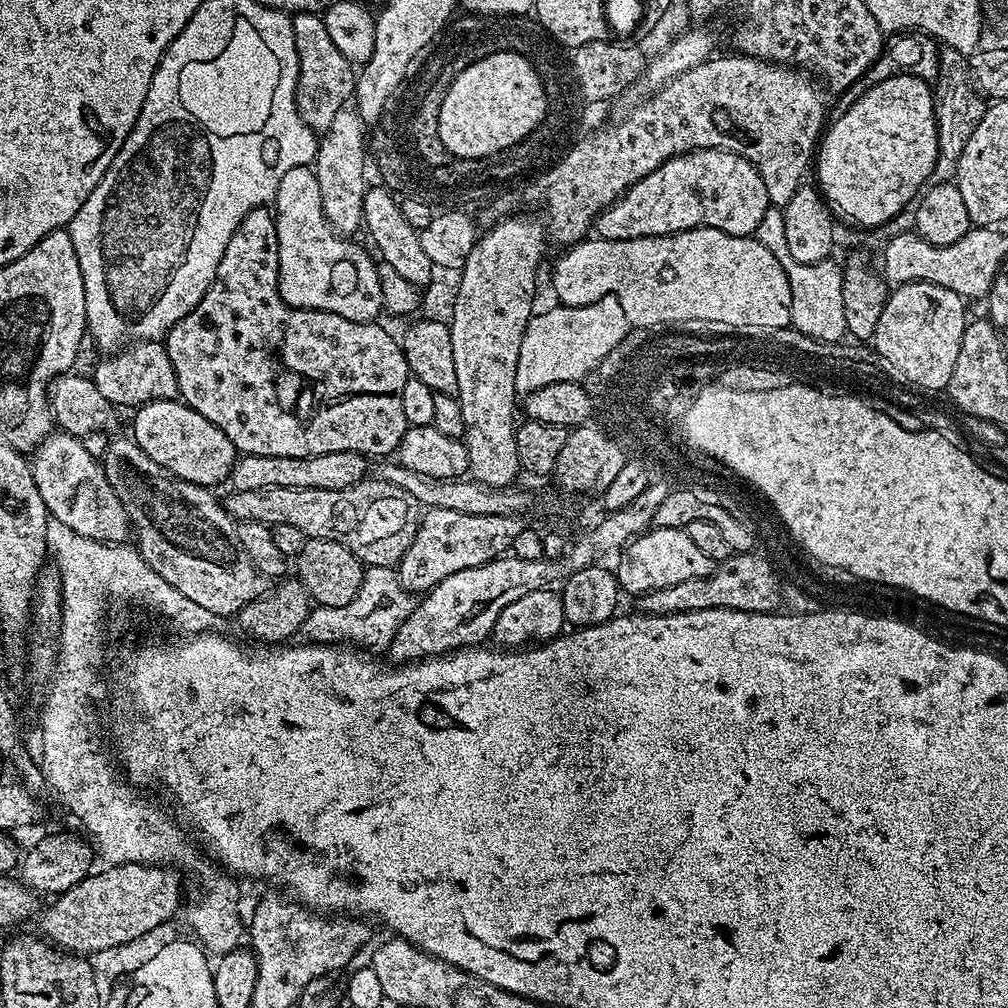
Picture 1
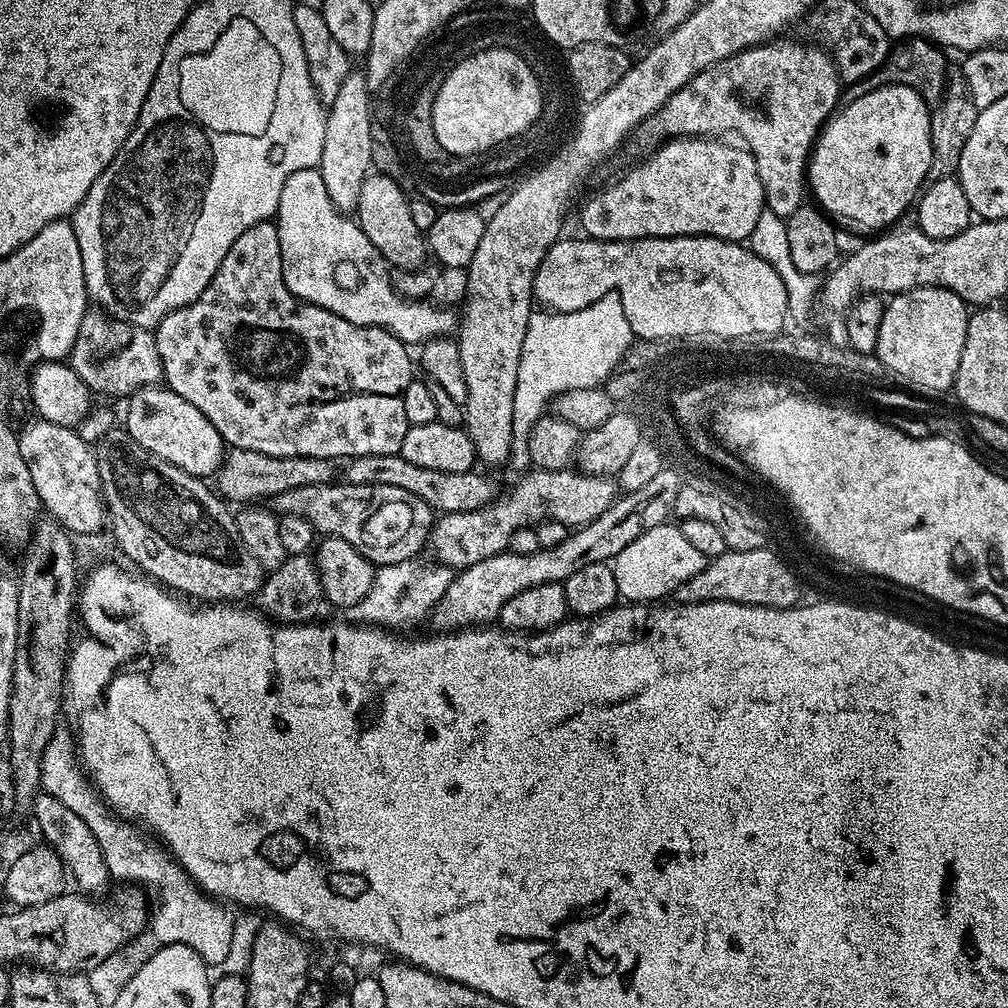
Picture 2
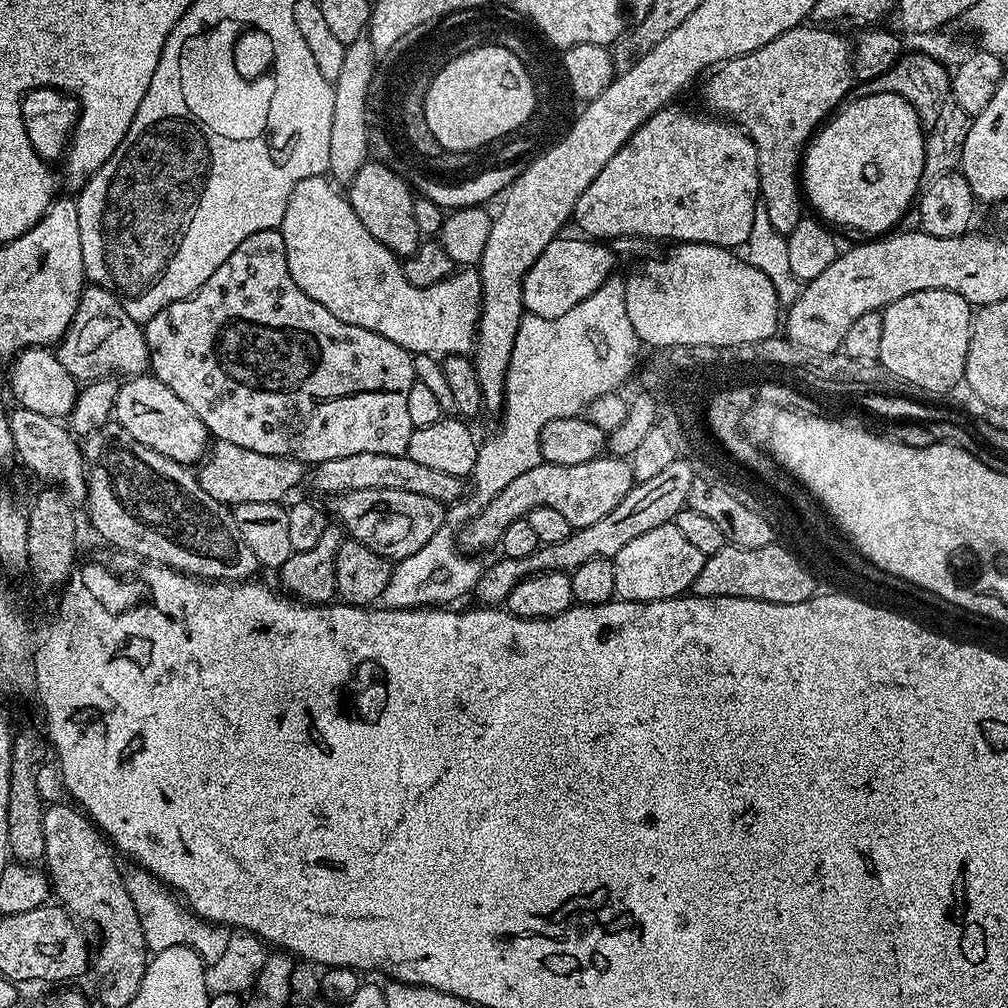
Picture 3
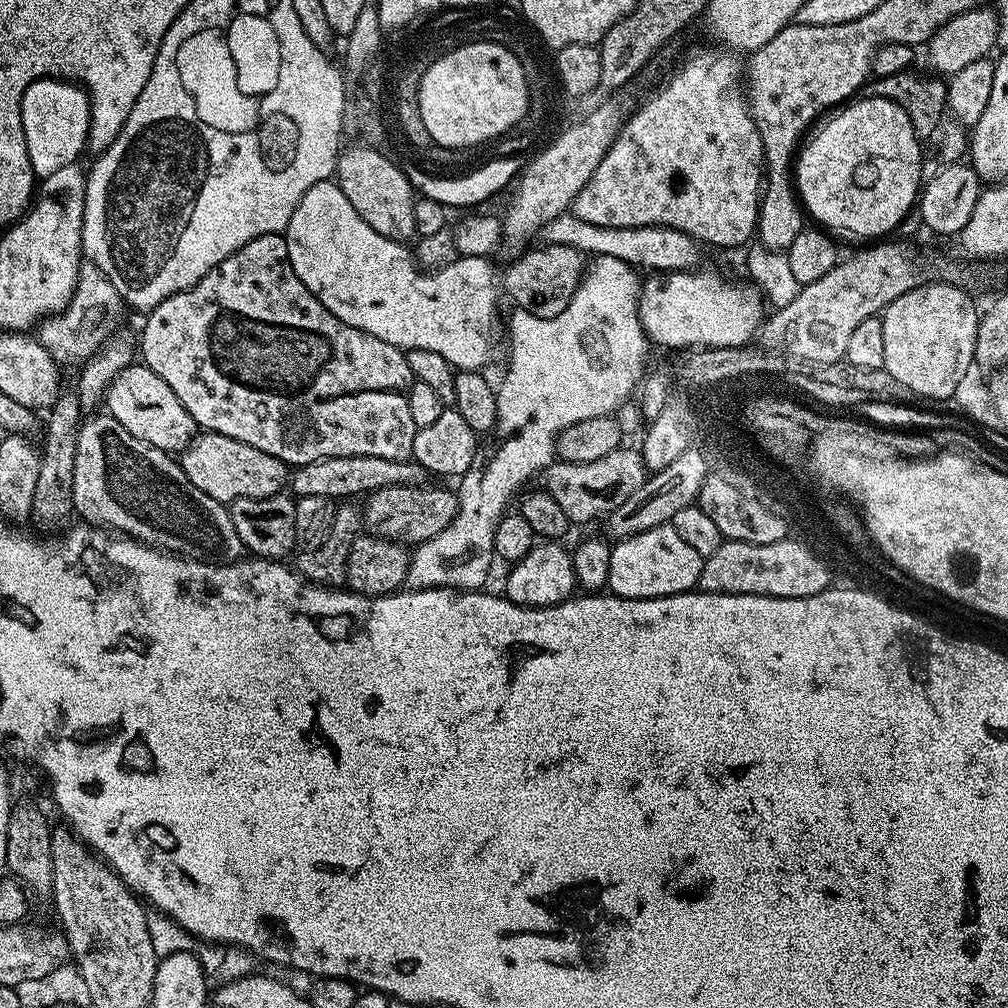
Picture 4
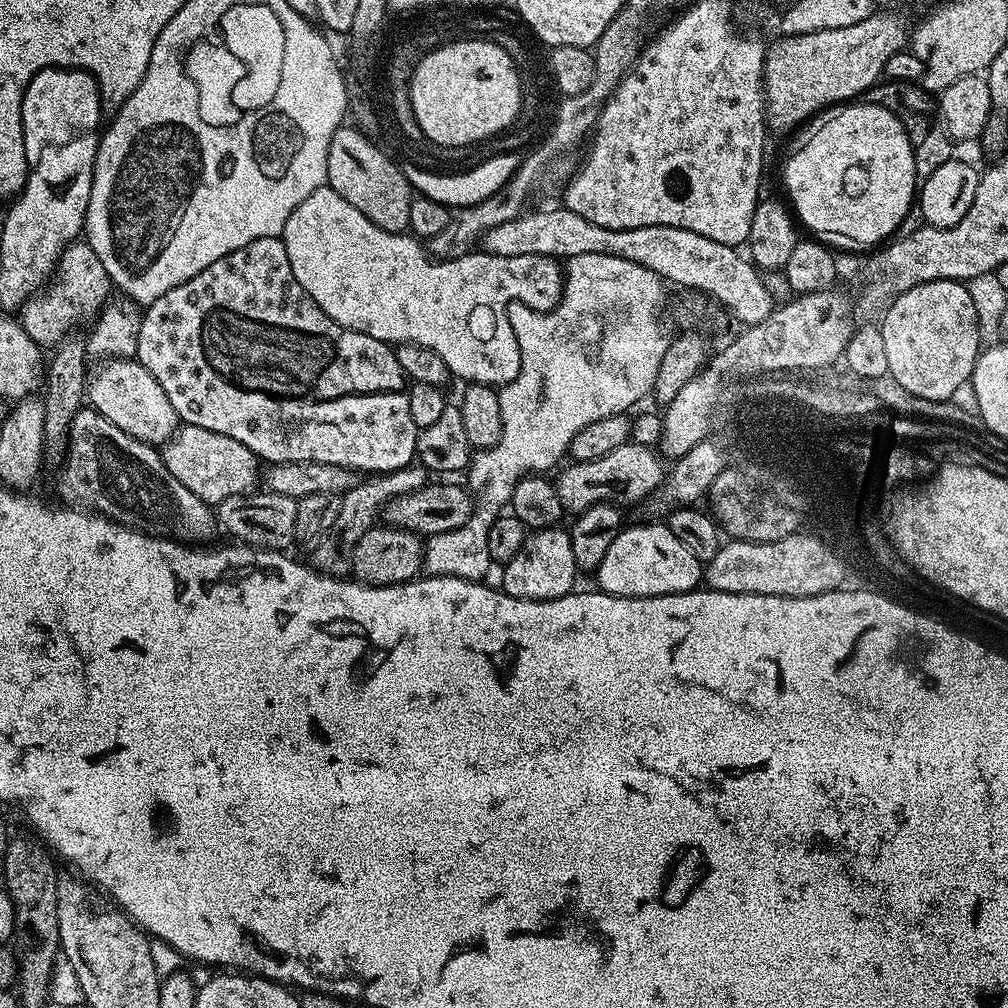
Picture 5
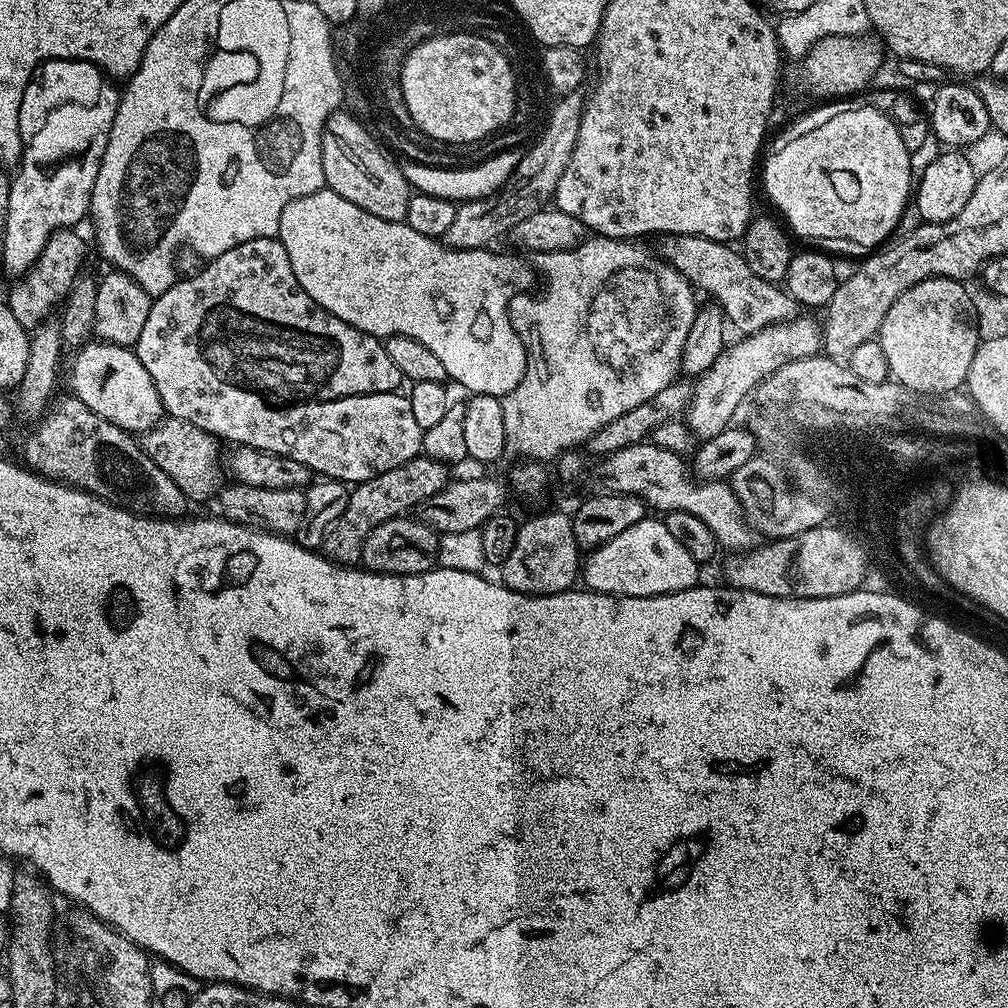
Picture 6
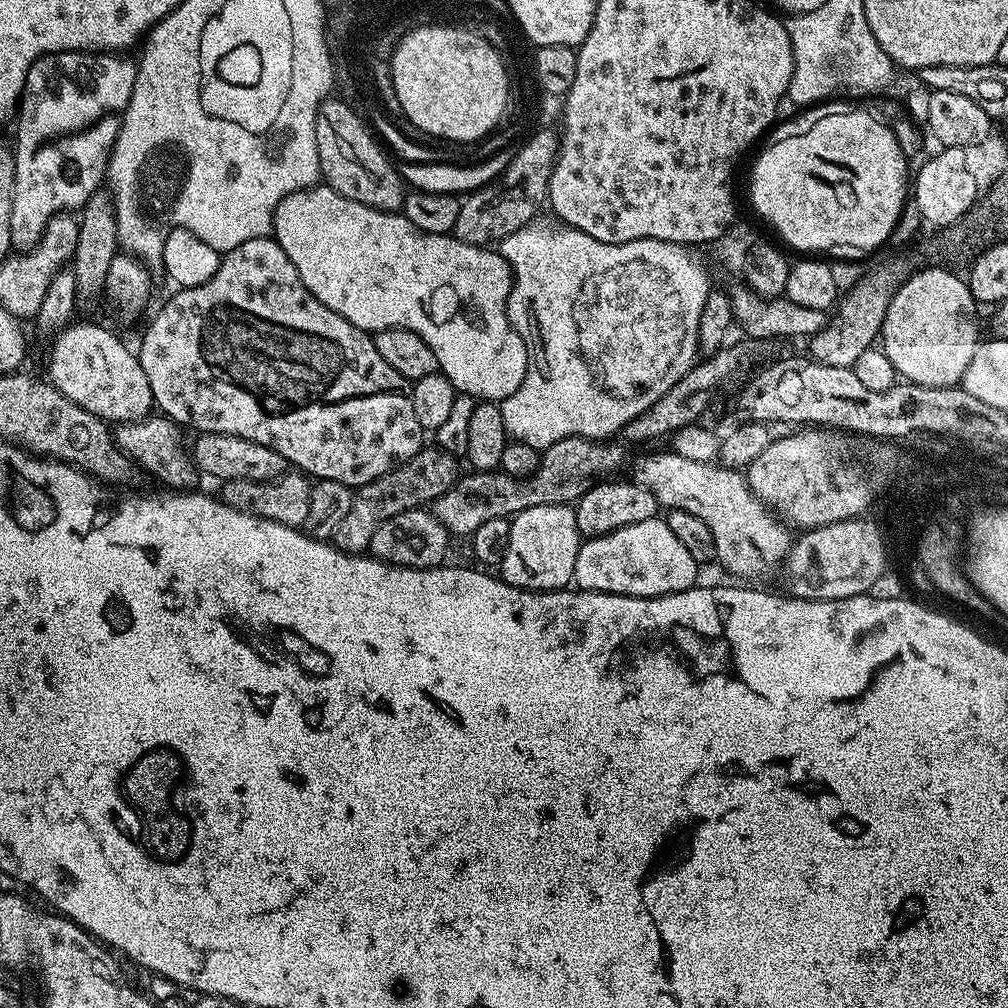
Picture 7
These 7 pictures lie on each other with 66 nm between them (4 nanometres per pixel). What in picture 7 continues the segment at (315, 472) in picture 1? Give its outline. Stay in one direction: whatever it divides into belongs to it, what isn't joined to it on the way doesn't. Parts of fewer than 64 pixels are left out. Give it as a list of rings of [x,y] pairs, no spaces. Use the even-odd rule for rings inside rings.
[[[149,414],[142,420],[126,420],[114,428],[116,445],[136,463],[137,468],[148,472],[172,490],[192,490],[197,487],[198,469],[190,459],[186,440],[180,437],[181,425],[163,414]]]

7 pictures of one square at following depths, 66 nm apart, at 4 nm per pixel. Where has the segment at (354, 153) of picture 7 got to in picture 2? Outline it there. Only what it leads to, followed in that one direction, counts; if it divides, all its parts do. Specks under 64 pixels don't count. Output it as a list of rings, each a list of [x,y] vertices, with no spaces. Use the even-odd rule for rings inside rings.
[[[369,174],[362,182],[362,194],[358,194],[358,206],[354,210],[354,216],[366,234],[366,238],[370,238],[370,242],[374,242],[378,254],[382,254],[382,258],[388,265],[396,270],[410,270],[412,272],[416,268],[424,267],[430,253],[426,243],[426,233],[418,230],[418,225],[415,224],[414,218],[410,214],[409,197],[404,196],[404,191],[402,185],[392,177]]]

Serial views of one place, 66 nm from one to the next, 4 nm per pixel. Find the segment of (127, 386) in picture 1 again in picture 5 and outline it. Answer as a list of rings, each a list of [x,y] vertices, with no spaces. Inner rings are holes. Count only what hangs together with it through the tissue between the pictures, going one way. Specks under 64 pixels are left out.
[[[77,238],[64,248],[48,283],[18,309],[18,319],[34,343],[56,346],[65,335],[80,326],[76,324],[83,320],[95,321],[113,292],[114,285],[106,274],[106,266],[102,266],[87,239]]]

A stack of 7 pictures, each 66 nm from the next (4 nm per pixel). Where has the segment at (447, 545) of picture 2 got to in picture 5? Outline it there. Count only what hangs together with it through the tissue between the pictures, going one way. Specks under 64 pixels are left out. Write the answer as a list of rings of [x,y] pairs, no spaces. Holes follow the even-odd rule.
[[[629,442],[618,446],[618,450],[610,450],[610,454],[602,454],[602,458],[594,458],[594,462],[572,462],[569,468],[559,469],[560,477],[555,477],[554,483],[556,493],[562,502],[565,513],[579,514],[595,504],[636,504],[652,492],[655,493],[660,485],[664,483],[666,475],[666,464],[661,453],[655,447],[648,447],[644,444]]]

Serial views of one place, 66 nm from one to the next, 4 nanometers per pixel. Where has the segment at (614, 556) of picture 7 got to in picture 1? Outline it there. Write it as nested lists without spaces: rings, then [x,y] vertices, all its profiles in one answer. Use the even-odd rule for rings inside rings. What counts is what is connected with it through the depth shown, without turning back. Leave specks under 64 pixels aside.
[[[652,528],[627,545],[618,559],[620,561],[614,564],[616,580],[625,593],[635,594],[658,590],[662,586],[678,586],[678,582],[686,582],[686,578],[709,576],[714,567],[714,562],[698,550],[683,528]]]

